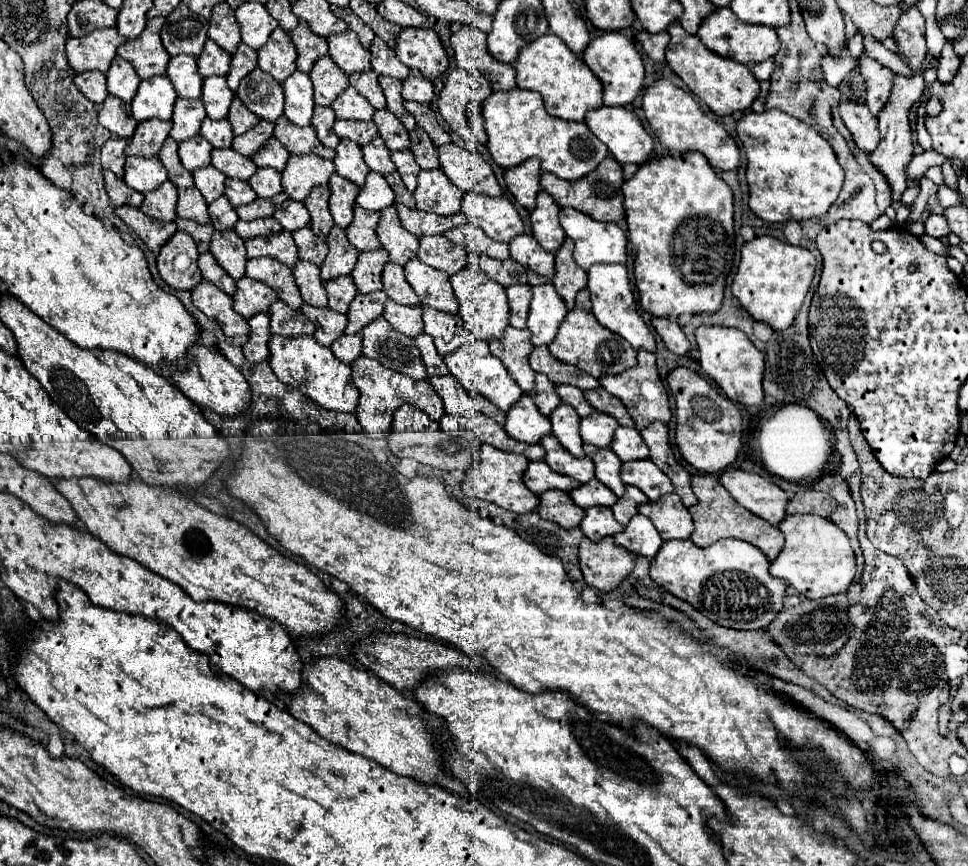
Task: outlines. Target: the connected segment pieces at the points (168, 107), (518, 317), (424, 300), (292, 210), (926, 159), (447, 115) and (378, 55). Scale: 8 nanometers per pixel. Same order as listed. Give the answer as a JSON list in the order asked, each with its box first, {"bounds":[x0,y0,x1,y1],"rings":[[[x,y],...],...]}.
[{"bounds":[131,76,177,122],"rings":[[[167,76],[141,80],[139,90],[131,102],[133,118],[137,122],[149,120],[149,118],[171,120],[175,98],[177,98],[177,94]]]},{"bounds":[507,284,531,328],"rings":[[[529,284],[509,286],[507,298],[509,298],[509,308],[511,308],[511,324],[515,328],[525,328],[529,302],[531,302],[531,286]]]},{"bounds":[405,258,459,314],"rings":[[[411,258],[405,264],[405,278],[411,284],[411,288],[415,290],[415,294],[419,296],[421,304],[433,306],[441,312],[457,314],[459,306],[457,306],[455,294],[451,290],[449,274],[419,262],[419,258]]]},{"bounds":[273,200,309,232],"rings":[[[285,200],[277,210],[275,210],[275,214],[273,214],[277,220],[279,220],[279,224],[285,228],[285,230],[289,230],[289,232],[295,232],[295,230],[299,230],[299,228],[303,228],[303,226],[307,226],[309,224],[309,212],[307,212],[307,208],[305,208],[305,204],[303,202],[295,202],[295,200]]]},{"bounds":[907,150,947,180],"rings":[[[929,150],[929,152],[917,154],[917,156],[911,160],[909,168],[907,168],[907,176],[909,176],[909,180],[921,178],[927,168],[931,168],[931,166],[941,166],[945,160],[947,160],[947,158],[945,158],[943,154],[939,154],[937,150]]]},{"bounds":[437,68,491,138],"rings":[[[455,68],[443,80],[443,90],[439,94],[437,106],[443,120],[451,126],[461,138],[467,136],[467,106],[481,104],[491,94],[491,84],[479,70],[461,70]]]},{"bounds":[369,38,409,80],"rings":[[[381,38],[373,40],[369,52],[371,52],[371,66],[373,66],[375,72],[379,72],[381,76],[397,78],[397,80],[405,80],[407,78],[409,68],[397,60],[395,52]]]}]

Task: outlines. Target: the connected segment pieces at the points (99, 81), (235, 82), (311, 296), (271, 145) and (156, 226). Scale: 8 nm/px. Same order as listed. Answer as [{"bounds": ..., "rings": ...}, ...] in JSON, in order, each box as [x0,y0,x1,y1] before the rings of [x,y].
[{"bounds":[73,70,109,104],"rings":[[[91,70],[91,72],[83,72],[83,74],[75,74],[73,84],[95,104],[101,104],[109,96],[103,72]]]},{"bounds":[227,42,257,92],"rings":[[[241,42],[239,48],[237,48],[237,52],[231,56],[227,86],[235,92],[237,86],[239,86],[239,82],[241,82],[241,78],[245,78],[255,68],[257,68],[257,52]]]},{"bounds":[293,260,327,306],"rings":[[[299,260],[293,268],[293,276],[295,276],[299,292],[307,304],[327,306],[327,292],[319,278],[319,268],[313,262]]]},{"bounds":[253,136,289,170],"rings":[[[273,136],[273,138],[269,138],[269,142],[253,156],[253,162],[259,166],[259,168],[263,168],[263,166],[269,166],[269,168],[275,168],[275,170],[283,170],[285,168],[285,164],[287,164],[287,160],[289,160],[289,152],[285,150],[285,146]]]},{"bounds":[115,206,177,254],"rings":[[[119,206],[119,208],[115,208],[115,214],[129,228],[133,228],[133,232],[145,242],[145,246],[153,254],[157,254],[161,250],[161,246],[177,232],[175,222],[161,222],[161,220],[149,218],[139,208],[133,208],[133,206]]]}]

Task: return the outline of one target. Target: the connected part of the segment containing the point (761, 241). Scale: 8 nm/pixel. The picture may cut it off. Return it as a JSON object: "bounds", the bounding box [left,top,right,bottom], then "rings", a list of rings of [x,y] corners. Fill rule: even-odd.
{"bounds":[731,236,815,330],"rings":[[[757,236],[741,248],[741,264],[731,290],[755,322],[765,322],[773,330],[785,330],[799,314],[813,274],[815,256],[809,250],[781,242],[773,236]]]}

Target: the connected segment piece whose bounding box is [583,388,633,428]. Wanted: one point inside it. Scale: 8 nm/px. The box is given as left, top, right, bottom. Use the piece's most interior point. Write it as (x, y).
(600, 399)

